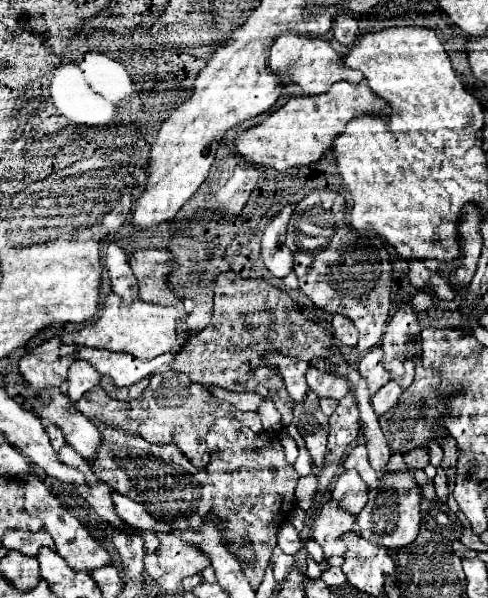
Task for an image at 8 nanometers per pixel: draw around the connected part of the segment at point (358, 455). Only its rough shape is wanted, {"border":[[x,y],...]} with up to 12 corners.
{"border":[[355,446],[345,468],[355,468],[367,482],[377,480],[365,446]]}

